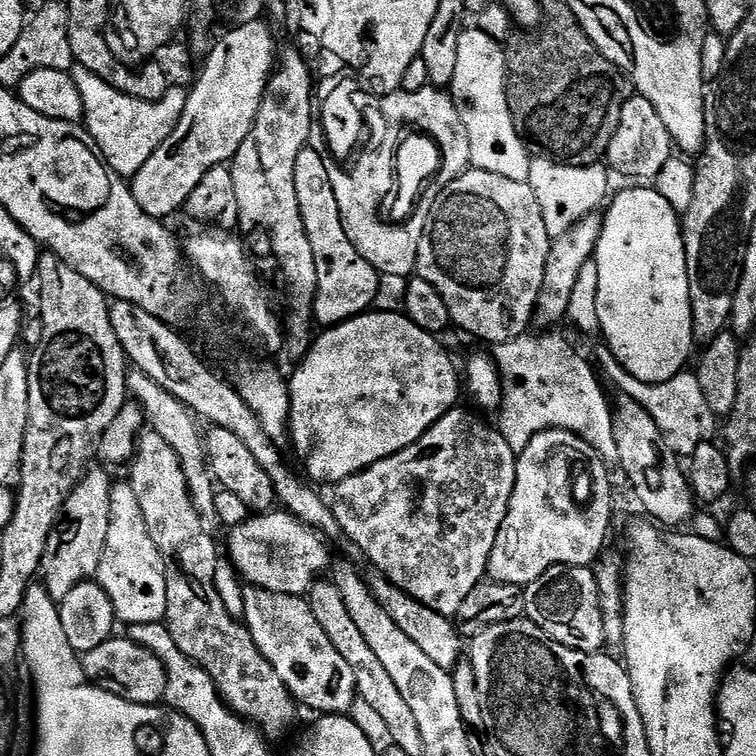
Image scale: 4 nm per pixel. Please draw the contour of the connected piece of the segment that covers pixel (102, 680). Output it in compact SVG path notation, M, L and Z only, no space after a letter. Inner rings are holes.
M127 638L108 639L94 650L83 653L82 663L86 678L91 684L97 684L110 694L121 696L131 704L159 705L164 699L166 690L164 663L146 646L138 646L138 642Z

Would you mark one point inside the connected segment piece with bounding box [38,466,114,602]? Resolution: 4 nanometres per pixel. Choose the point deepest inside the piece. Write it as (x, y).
(74, 550)

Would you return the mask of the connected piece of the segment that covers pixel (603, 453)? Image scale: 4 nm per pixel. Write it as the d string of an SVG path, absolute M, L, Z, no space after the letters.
M532 335L495 345L494 359L502 390L498 430L517 454L540 432L572 432L585 440L605 465L615 465L618 444L614 442L610 396L608 400L597 369L588 365L562 337Z

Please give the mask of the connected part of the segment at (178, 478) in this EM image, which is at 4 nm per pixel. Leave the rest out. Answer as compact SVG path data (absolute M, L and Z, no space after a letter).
M145 430L141 432L139 440L136 441L136 454L130 461L130 469L132 468L132 477L130 483L134 490L134 498L138 498L138 506L142 506L142 518L146 518L146 526L150 530L150 538L154 538L154 546L158 546L158 550L162 554L162 562L166 566L166 614L164 620L170 630L170 638L174 638L174 642L178 646L178 650L182 650L182 654L186 654L186 658L190 658L202 670L206 670L206 674L210 674L210 678L216 684L216 690L220 693L220 699L231 711L237 716L247 720L250 724L255 724L260 729L261 733L269 741L275 742L279 736L284 736L292 728L292 723L296 720L296 711L298 705L296 699L290 694L290 690L282 682L282 678L278 678L278 674L274 674L274 666L270 666L270 662L266 662L266 658L262 658L262 650L258 650L258 646L254 646L254 638L248 633L247 628L239 619L236 620L228 613L228 608L224 605L224 596L216 589L216 544L212 541L212 536L209 529L206 527L200 515L196 513L196 507L192 505L192 495L188 489L186 482L186 474L180 465L180 459L169 444L154 431Z

